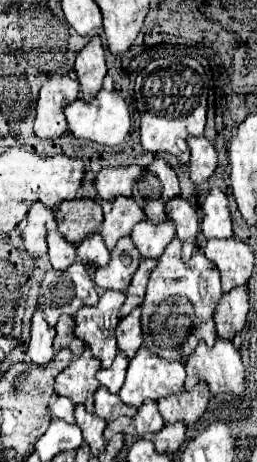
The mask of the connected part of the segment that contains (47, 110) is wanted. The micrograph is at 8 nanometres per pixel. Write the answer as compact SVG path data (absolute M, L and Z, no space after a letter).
M70 76L48 78L38 96L34 134L42 140L54 140L66 134L66 118L62 112L70 102L78 98L78 94L78 80L72 80Z

